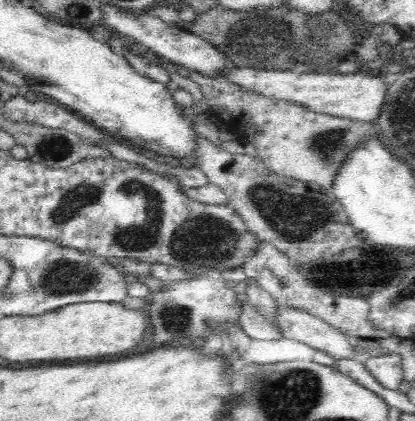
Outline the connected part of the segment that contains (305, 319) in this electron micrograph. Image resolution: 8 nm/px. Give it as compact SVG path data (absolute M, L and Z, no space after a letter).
M278 306L278 322L283 337L323 350L332 359L355 360L357 356L348 337L307 312Z

